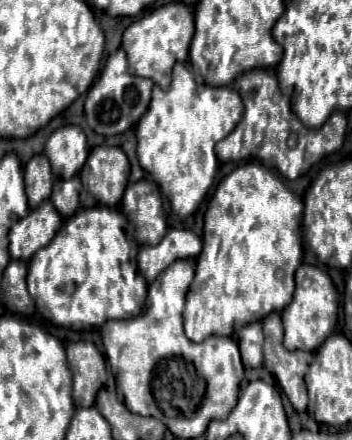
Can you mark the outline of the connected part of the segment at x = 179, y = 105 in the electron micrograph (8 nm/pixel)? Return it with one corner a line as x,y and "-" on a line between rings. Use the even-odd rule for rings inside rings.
180,62
174,66
172,84
166,90
154,86
148,112
136,126
138,160
160,186
162,194
170,200
172,210
180,218
196,212
200,202
206,198
218,170
214,146
234,130
242,120
242,114
244,104
234,88
198,86
194,82
194,74

